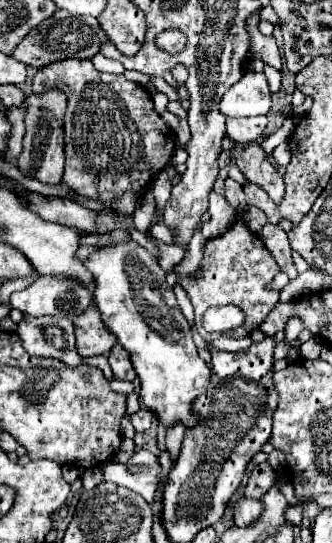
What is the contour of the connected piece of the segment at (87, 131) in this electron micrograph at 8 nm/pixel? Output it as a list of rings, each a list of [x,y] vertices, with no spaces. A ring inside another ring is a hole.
[[[66,60],[66,62],[54,62],[34,76],[32,92],[46,92],[50,88],[60,88],[68,96],[68,110],[64,118],[64,140],[66,140],[66,166],[64,166],[64,182],[78,194],[100,200],[104,204],[118,200],[124,192],[132,192],[142,196],[152,184],[152,180],[158,176],[160,170],[164,170],[176,150],[176,134],[172,128],[164,124],[160,114],[154,112],[152,96],[150,92],[136,84],[126,80],[124,76],[114,74],[102,74],[98,72],[90,60]]]

